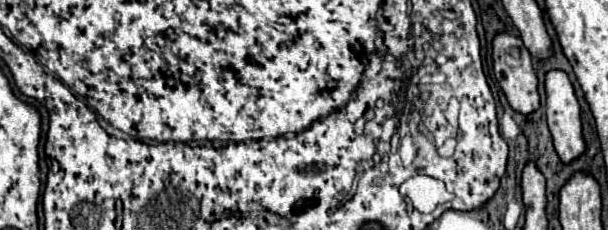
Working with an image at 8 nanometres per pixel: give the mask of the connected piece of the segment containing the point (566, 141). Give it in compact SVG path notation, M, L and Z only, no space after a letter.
M564 70L546 72L546 118L554 138L554 148L562 162L570 162L584 152L580 104Z

